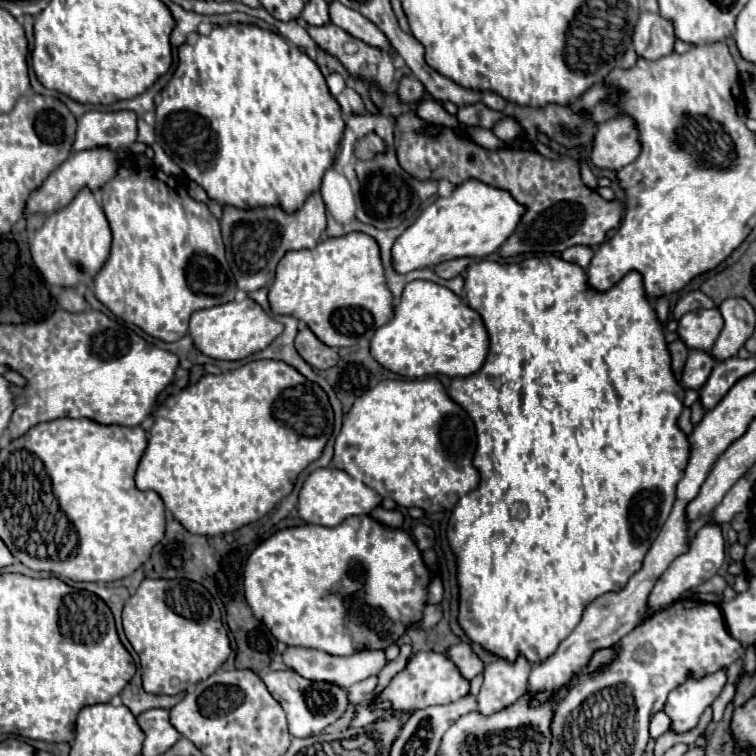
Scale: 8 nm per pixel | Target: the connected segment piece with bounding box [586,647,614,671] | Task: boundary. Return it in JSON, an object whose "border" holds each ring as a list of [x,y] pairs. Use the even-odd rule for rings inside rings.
{"border":[[[614,647],[612,649],[602,649],[602,651],[598,651],[598,653],[594,653],[594,657],[592,657],[592,661],[588,663],[588,671],[596,671],[596,669],[600,669],[604,663],[608,663],[608,661],[612,661],[614,659]]]}

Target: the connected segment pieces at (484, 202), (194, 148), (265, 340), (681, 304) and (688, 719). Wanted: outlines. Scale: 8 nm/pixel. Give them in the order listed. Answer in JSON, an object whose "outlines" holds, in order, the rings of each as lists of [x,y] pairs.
{"outlines":[[[[478,179],[464,181],[450,197],[438,197],[420,217],[396,239],[392,257],[398,273],[438,265],[454,257],[486,257],[514,233],[526,207],[514,201],[510,191],[486,185]]],[[[236,23],[236,25],[228,25],[228,27],[214,27],[210,35],[200,35],[194,45],[184,43],[178,51],[178,59],[180,59],[178,67],[176,67],[170,83],[162,91],[162,103],[156,107],[156,127],[154,127],[156,129],[156,141],[168,153],[168,157],[192,181],[202,185],[210,199],[214,199],[222,205],[234,205],[238,209],[256,209],[256,207],[274,205],[286,213],[298,211],[304,205],[306,197],[310,193],[318,191],[318,185],[322,181],[324,171],[330,169],[330,165],[334,163],[334,155],[338,151],[338,143],[340,143],[342,133],[344,133],[344,117],[342,117],[340,105],[330,95],[326,79],[320,73],[318,65],[306,53],[302,53],[298,47],[290,45],[280,35],[266,31],[266,29],[260,29],[260,27],[254,27],[254,25],[244,25],[244,23]]],[[[244,299],[244,301],[230,301],[224,305],[216,305],[210,309],[200,309],[190,317],[190,337],[194,345],[208,357],[214,359],[246,359],[248,355],[266,349],[280,333],[284,325],[274,321],[256,301]]],[[[690,291],[690,293],[686,293],[684,297],[678,299],[678,303],[676,303],[672,315],[674,315],[674,319],[678,321],[684,313],[694,311],[694,309],[702,309],[702,307],[714,307],[712,299],[706,297],[702,291]]],[[[726,669],[710,673],[706,677],[686,677],[678,689],[668,693],[664,713],[670,717],[670,729],[674,733],[686,733],[698,725],[700,715],[714,699],[722,693],[726,685]]]]}

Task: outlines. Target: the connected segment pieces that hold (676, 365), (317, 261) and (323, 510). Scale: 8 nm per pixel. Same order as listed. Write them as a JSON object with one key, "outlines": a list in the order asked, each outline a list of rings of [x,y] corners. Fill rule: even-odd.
{"outlines":[[[[676,339],[674,343],[668,345],[668,349],[670,349],[670,355],[672,355],[672,371],[676,375],[680,375],[682,369],[684,369],[686,357],[688,357],[688,347],[680,339]]],[[[348,233],[342,237],[332,237],[318,243],[314,249],[290,251],[282,257],[276,267],[276,277],[268,293],[270,309],[278,315],[292,315],[306,321],[306,325],[316,333],[316,337],[330,347],[352,347],[362,337],[372,339],[374,331],[390,321],[394,315],[392,293],[386,285],[384,267],[380,259],[378,243],[366,233]]],[[[322,467],[310,473],[308,479],[304,481],[298,497],[298,513],[306,523],[334,527],[334,525],[340,525],[346,517],[368,515],[374,507],[380,505],[380,501],[382,497],[378,497],[378,493],[374,493],[362,481],[352,479],[346,471],[334,469],[334,467]]]]}

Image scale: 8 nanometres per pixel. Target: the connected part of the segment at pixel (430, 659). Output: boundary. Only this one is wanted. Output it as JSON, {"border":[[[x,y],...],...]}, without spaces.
{"border":[[[416,653],[408,665],[390,681],[390,685],[382,691],[380,699],[390,699],[396,711],[410,711],[410,709],[426,709],[430,705],[444,705],[458,701],[460,697],[468,695],[470,681],[466,681],[454,661],[446,657],[446,653]]]}

